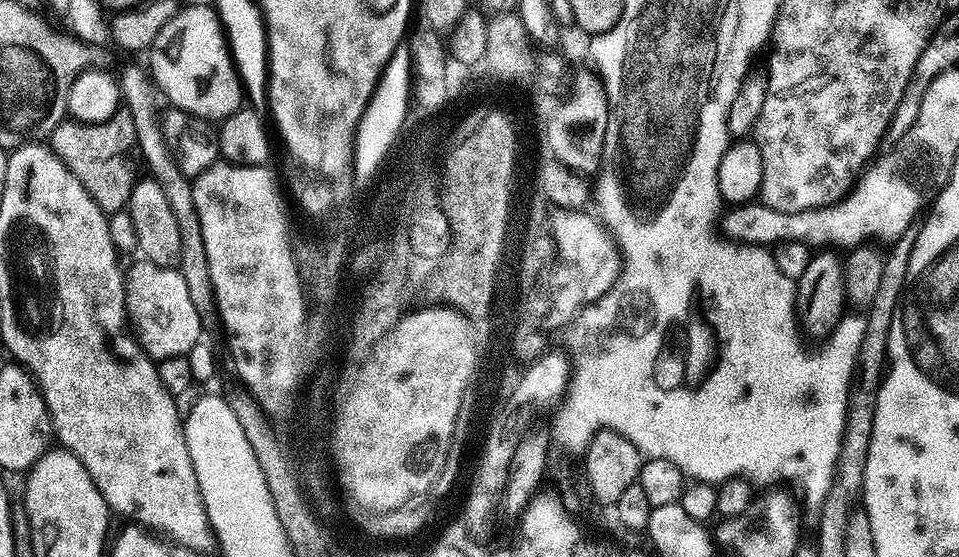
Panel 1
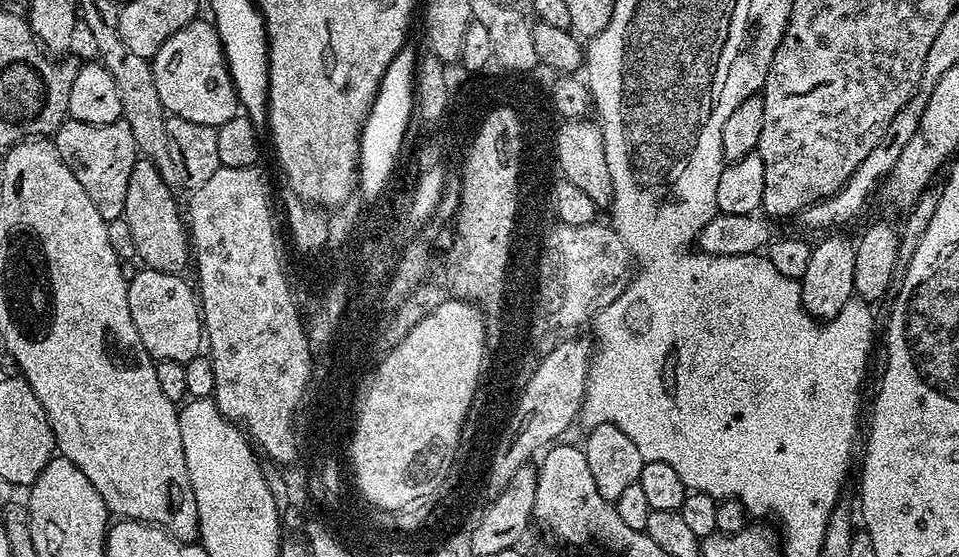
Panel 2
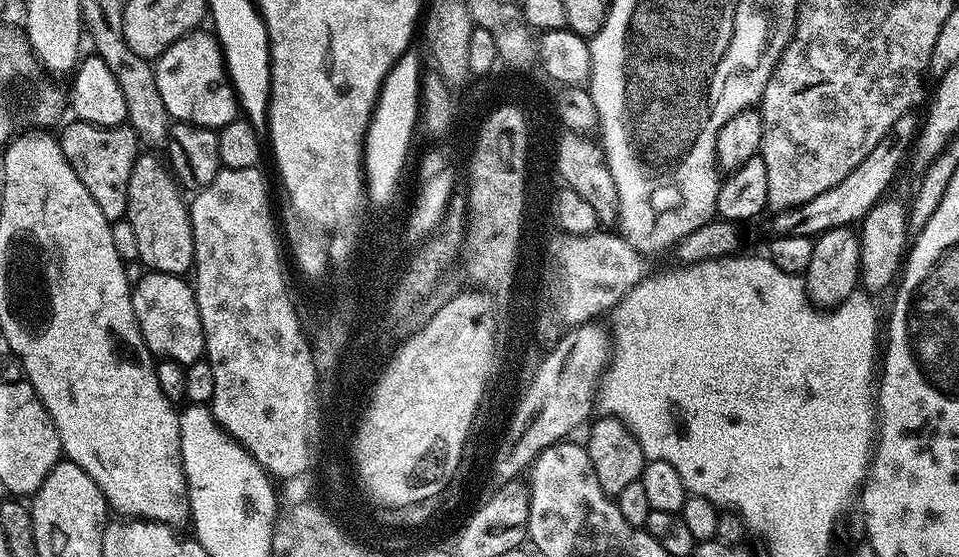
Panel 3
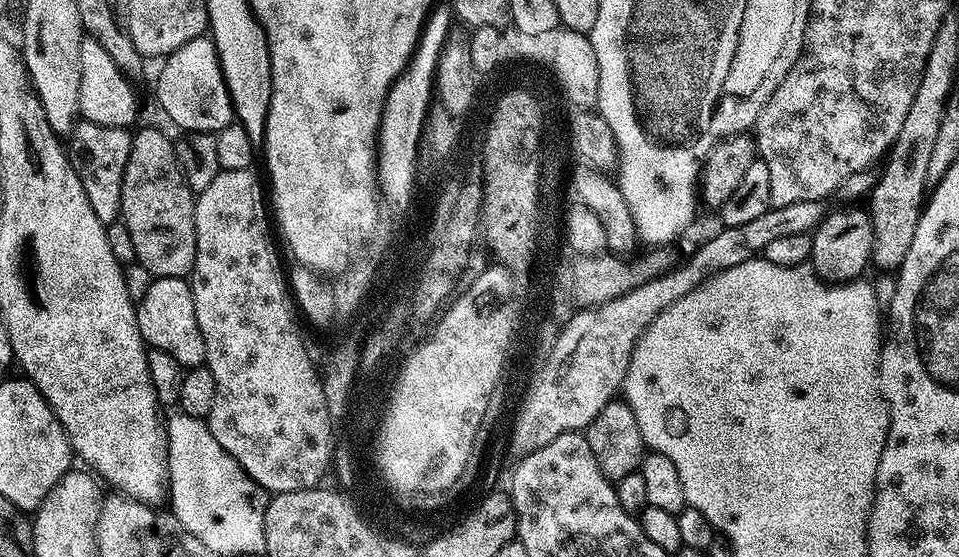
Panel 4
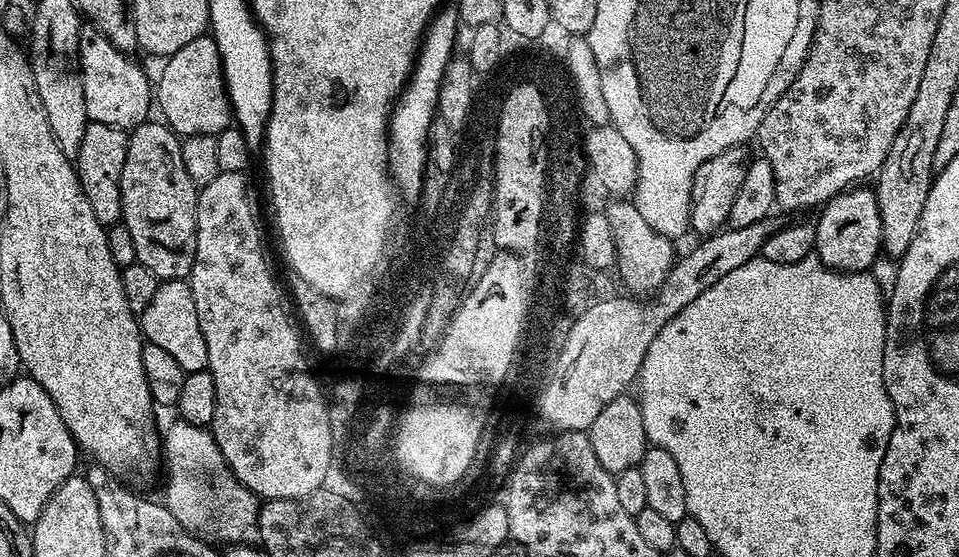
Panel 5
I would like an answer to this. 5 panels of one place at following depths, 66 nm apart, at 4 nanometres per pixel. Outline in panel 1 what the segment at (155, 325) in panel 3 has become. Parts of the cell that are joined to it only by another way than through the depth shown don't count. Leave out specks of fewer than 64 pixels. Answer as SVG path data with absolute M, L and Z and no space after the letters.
M137 259L124 277L124 311L137 342L153 361L187 356L194 342L202 338L200 315L194 310L194 302L190 302L186 278L176 268L154 266L154 262Z

